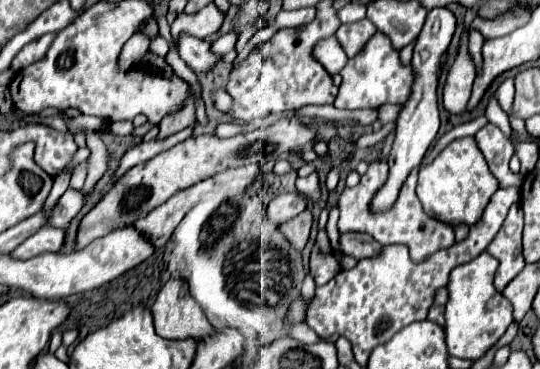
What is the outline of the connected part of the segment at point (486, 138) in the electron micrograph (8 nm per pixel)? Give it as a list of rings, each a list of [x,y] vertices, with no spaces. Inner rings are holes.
[[[487,123],[477,135],[475,141],[479,145],[479,151],[483,153],[491,173],[497,177],[499,187],[507,185],[521,185],[521,175],[511,173],[509,169],[509,159],[513,155],[513,143],[495,127],[493,123]]]

